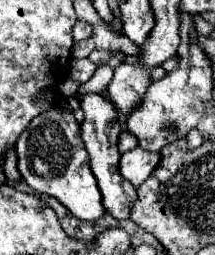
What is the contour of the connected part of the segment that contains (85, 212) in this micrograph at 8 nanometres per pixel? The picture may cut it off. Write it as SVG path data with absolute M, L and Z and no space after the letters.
M60 107L42 111L18 137L16 153L18 171L36 193L56 197L72 215L82 221L96 221L104 213L98 183L94 181L94 173L90 173L88 151L80 135L80 125L76 123L72 111Z

